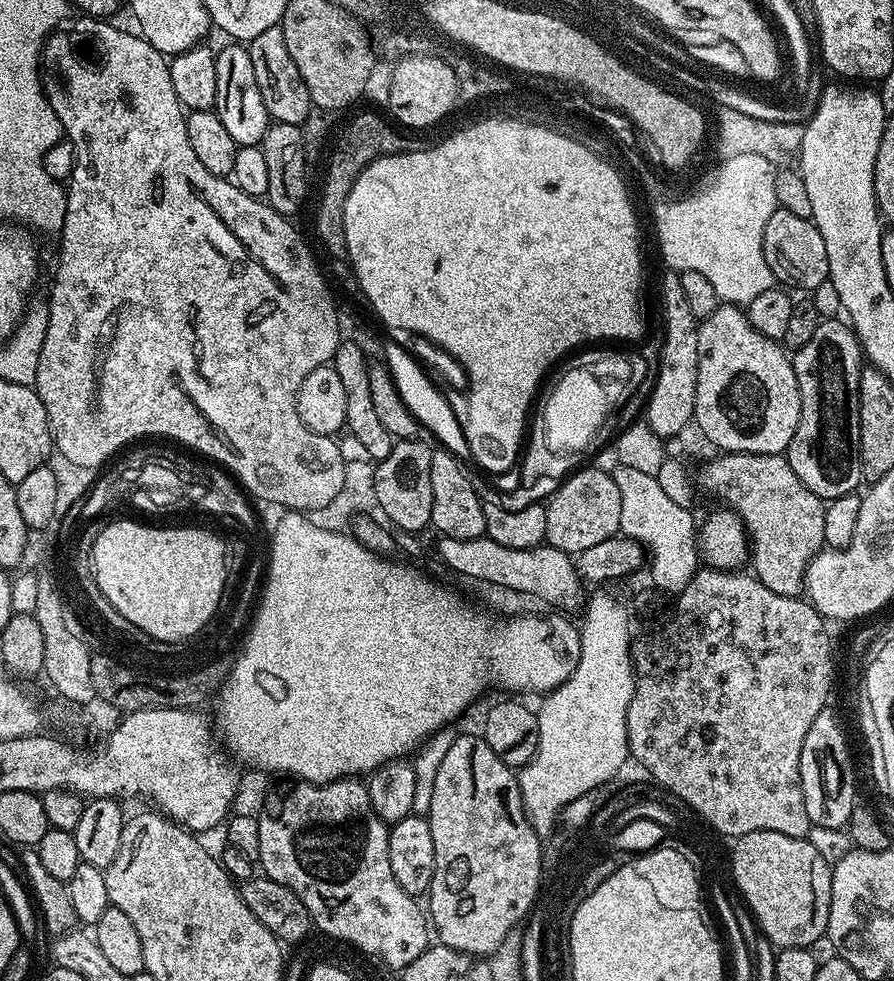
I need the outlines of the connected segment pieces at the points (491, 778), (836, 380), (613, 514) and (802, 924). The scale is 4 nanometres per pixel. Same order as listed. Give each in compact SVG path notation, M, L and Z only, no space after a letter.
M457 735L453 745L450 746L450 750L446 753L446 758L442 761L442 766L438 769L438 774L435 775L434 794L431 795L430 810L426 819L430 826L430 834L434 838L434 878L426 893L426 901L428 900L426 912L430 917L431 927L434 929L435 935L436 932L440 935L437 936L439 943L445 944L446 947L464 952L467 956L491 957L491 952L496 952L503 946L504 939L512 932L512 927L516 923L519 925L531 913L538 900L536 895L540 892L540 884L542 885L541 837L536 829L532 827L532 821L528 819L528 813L524 811L524 799L520 793L520 782L517 773L509 768L506 762L502 762L502 758L498 758L498 754L494 754L494 750L490 750L490 746L485 742L483 735Z
M821 319L806 346L791 357L800 391L798 430L786 453L794 474L827 502L857 491L860 474L860 370L862 349L856 333L843 319Z
M587 466L581 472L573 471L557 488L546 500L546 541L553 548L578 554L620 532L622 499L611 472Z
M751 832L739 837L734 844L739 849L739 852L736 852L736 876L739 876L740 886L744 890L742 899L748 903L760 931L776 950L812 948L819 940L825 939L828 931L832 905L832 869L830 860L827 860L810 841L808 838L799 840L777 832Z

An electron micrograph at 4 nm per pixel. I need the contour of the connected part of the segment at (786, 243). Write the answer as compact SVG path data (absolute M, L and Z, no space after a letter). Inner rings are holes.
M777 207L776 212L770 214L770 222L766 222L764 231L764 257L773 277L789 289L811 290L828 279L828 255L822 234L811 220L798 218L798 214L789 208Z

